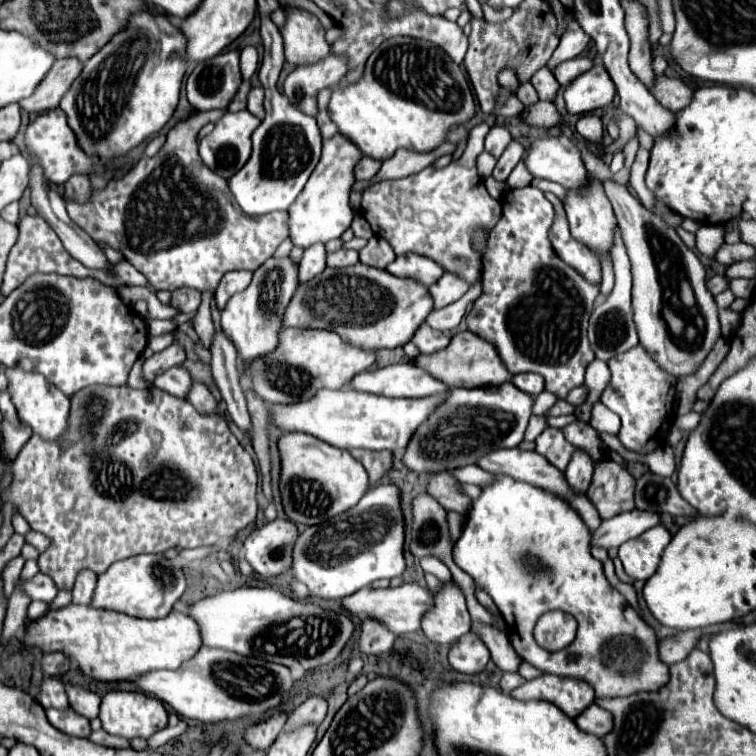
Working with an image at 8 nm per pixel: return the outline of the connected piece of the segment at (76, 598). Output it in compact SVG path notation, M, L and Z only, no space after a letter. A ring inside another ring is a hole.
M82 569L72 587L72 603L90 605L94 587L96 587L96 573L90 569Z

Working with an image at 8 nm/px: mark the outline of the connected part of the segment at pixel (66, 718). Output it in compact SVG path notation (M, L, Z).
M46 709L46 717L48 721L64 731L66 735L80 735L80 737L90 737L92 729L90 729L90 721L82 719L82 715L76 715L74 709L66 709L66 711L54 711L54 709Z

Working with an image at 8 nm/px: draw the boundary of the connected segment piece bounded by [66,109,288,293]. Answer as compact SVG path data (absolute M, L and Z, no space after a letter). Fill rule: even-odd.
M224 109L194 111L168 131L164 147L154 157L142 157L124 177L110 181L102 191L94 191L92 201L84 205L66 203L68 215L78 227L82 227L94 241L118 249L154 289L174 291L178 287L192 287L214 293L224 273L234 269L258 269L288 237L288 211L274 211L262 217L244 215L230 193L228 181L202 163L198 155L198 131L206 123L216 123L224 113Z

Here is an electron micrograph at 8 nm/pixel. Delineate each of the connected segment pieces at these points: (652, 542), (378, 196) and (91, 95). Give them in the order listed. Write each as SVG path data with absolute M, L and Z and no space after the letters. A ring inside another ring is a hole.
M658 525L654 529L648 529L646 533L642 533L636 539L626 541L624 545L620 545L618 557L624 563L626 573L632 579L650 579L660 563L662 551L666 549L666 545L670 543L672 535L668 533L666 527Z
M486 123L476 125L470 131L468 147L462 157L444 169L426 167L410 177L370 185L364 191L360 205L360 213L370 223L374 235L386 239L396 255L424 255L436 261L444 271L464 279L468 285L474 285L482 271L482 257L472 245L474 231L482 229L490 233L502 215L500 201L490 197L476 171L476 157L484 149L488 131L490 127Z
M136 11L128 17L126 27L118 31L94 57L84 63L82 73L74 79L72 87L60 101L60 109L68 115L68 125L76 133L80 147L88 155L100 155L100 159L112 159L126 155L130 149L140 145L144 139L156 135L166 121L172 117L182 79L188 67L184 59L186 53L186 35L178 25L172 23L172 17L164 11Z

